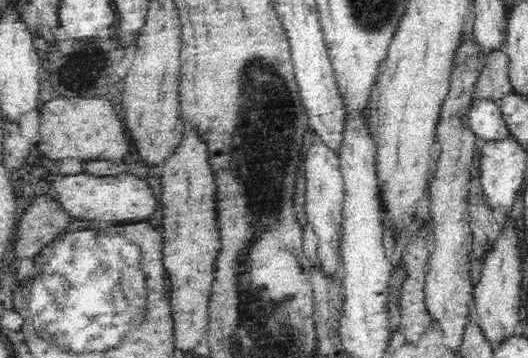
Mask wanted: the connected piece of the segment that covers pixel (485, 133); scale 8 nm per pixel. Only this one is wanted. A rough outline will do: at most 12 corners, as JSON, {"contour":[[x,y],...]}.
{"contour":[[474,99],[469,125],[485,142],[509,134],[498,99]]}

